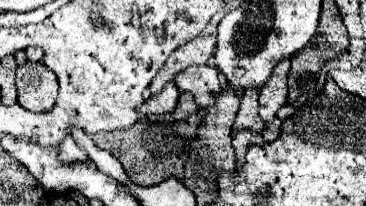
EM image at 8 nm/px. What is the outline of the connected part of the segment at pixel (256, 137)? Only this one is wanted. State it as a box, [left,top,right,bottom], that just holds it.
[232,130,264,166]

